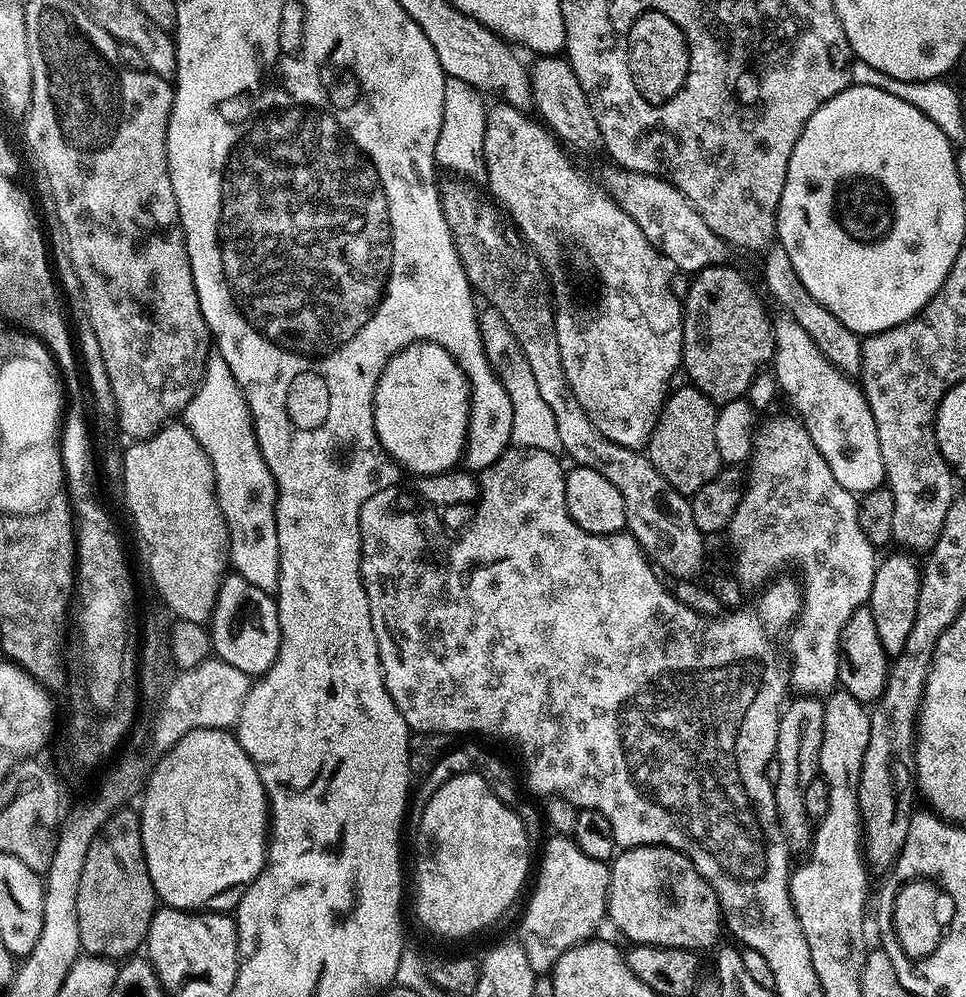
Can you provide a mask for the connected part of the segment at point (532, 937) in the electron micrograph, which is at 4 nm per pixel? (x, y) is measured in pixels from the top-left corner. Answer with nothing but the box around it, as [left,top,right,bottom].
[518,835,610,974]

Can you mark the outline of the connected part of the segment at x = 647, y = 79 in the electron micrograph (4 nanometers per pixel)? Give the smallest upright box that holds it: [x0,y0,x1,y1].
[624,12,692,108]

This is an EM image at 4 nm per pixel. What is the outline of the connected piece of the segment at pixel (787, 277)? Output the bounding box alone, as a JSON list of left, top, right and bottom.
[763,242,861,374]

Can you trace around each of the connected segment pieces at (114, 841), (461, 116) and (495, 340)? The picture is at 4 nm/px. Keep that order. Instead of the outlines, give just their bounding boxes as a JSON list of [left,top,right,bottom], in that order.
[[78,807,158,958],[436,77,486,178],[477,310,561,451]]

